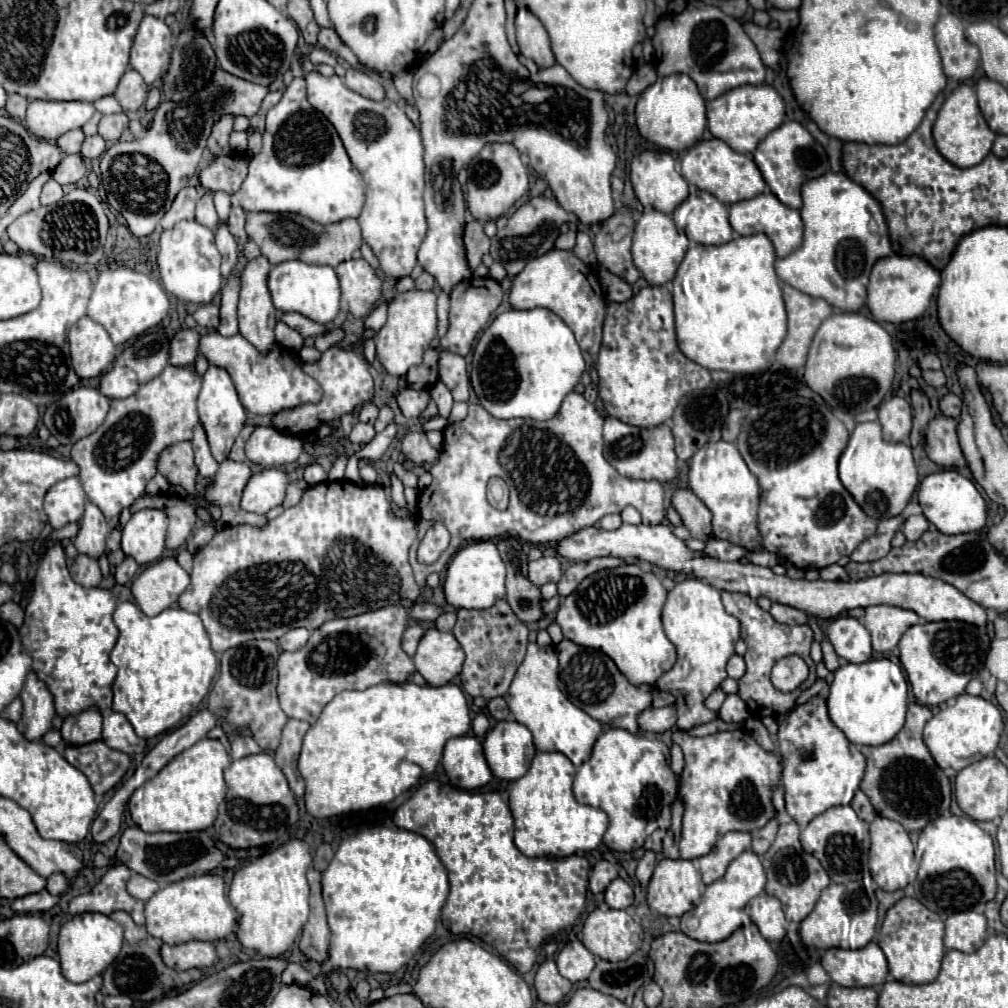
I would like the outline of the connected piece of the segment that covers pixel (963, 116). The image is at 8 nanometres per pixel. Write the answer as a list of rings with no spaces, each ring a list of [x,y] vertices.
[[[968,84],[958,86],[946,98],[932,130],[934,130],[934,142],[936,142],[936,148],[940,150],[940,154],[958,168],[970,168],[970,166],[980,164],[990,154],[992,142],[996,138],[996,134],[988,128],[984,116],[980,114],[976,94]]]

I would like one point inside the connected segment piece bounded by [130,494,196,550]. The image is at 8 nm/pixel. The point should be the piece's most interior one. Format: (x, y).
(181, 518)

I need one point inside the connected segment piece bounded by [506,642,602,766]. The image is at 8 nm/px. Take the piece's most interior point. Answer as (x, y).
(534, 698)

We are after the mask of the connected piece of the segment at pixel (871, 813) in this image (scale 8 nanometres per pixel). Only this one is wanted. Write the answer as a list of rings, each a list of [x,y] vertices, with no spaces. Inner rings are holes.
[[[858,790],[858,792],[854,794],[854,798],[852,798],[850,806],[852,806],[852,808],[854,808],[854,812],[856,812],[862,820],[866,820],[866,822],[872,822],[872,820],[876,818],[876,810],[872,808],[872,804],[870,804],[868,796],[866,796],[862,790]]]

